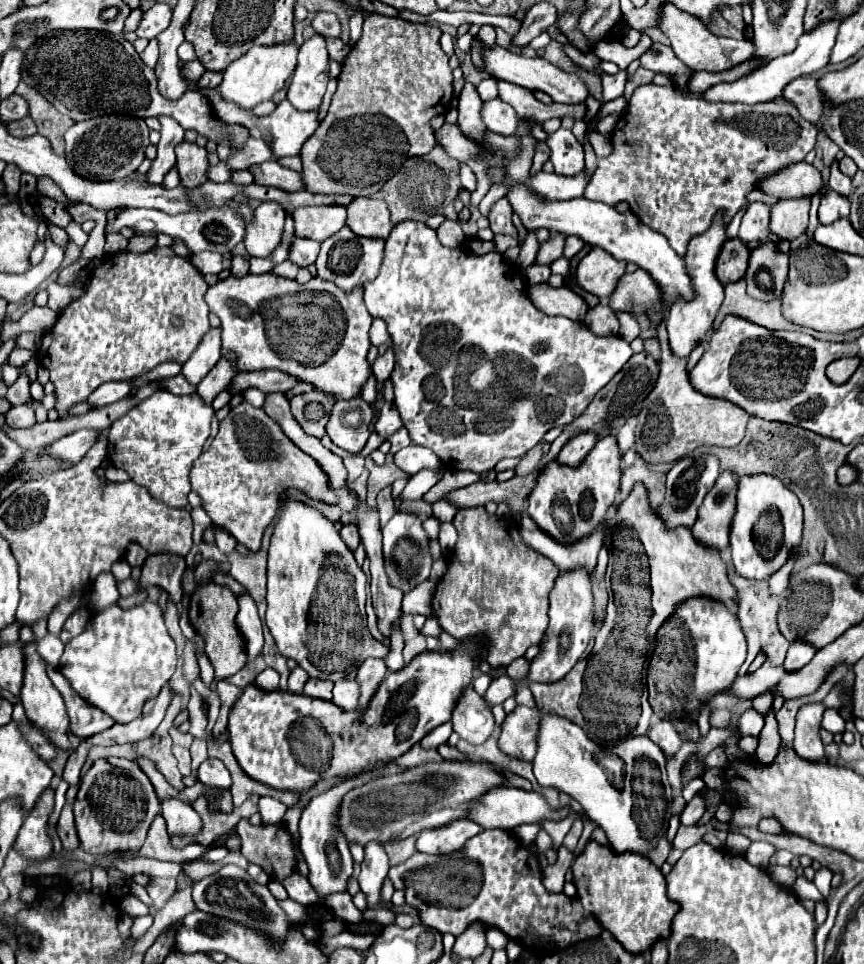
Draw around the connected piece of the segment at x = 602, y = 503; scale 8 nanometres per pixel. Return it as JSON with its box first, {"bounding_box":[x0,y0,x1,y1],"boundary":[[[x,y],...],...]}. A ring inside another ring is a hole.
{"bounding_box":[527,435,621,543],"boundary":[[[613,435],[601,437],[593,451],[581,461],[579,467],[565,467],[563,463],[549,463],[541,475],[537,475],[537,487],[533,487],[533,495],[527,499],[527,513],[529,517],[551,537],[573,543],[585,535],[589,535],[605,517],[609,505],[615,501],[615,493],[619,489],[621,479],[621,453],[617,439]],[[581,493],[583,493],[583,513],[581,513]],[[555,505],[565,505],[569,511],[569,517],[553,517]]]}

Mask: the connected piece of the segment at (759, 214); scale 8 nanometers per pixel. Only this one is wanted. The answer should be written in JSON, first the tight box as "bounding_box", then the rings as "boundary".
{"bounding_box":[739,203,771,243],"boundary":[[[751,203],[745,211],[745,215],[743,215],[743,221],[741,221],[741,227],[739,227],[739,239],[743,243],[767,239],[771,235],[769,213],[771,213],[771,205]]]}

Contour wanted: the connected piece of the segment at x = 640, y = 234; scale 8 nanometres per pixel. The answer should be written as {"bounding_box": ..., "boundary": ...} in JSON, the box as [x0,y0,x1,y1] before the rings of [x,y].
{"bounding_box":[507,183,693,305],"boundary":[[[525,183],[511,185],[507,199],[513,205],[513,211],[519,215],[519,219],[527,227],[527,231],[535,231],[535,229],[545,227],[551,233],[577,235],[589,245],[603,247],[615,259],[637,263],[637,267],[651,273],[651,277],[657,281],[657,285],[663,291],[663,299],[669,305],[675,301],[677,295],[681,295],[685,299],[689,299],[693,295],[691,281],[685,273],[683,257],[679,257],[669,247],[669,241],[661,233],[651,231],[651,227],[641,223],[641,219],[637,219],[637,215],[633,215],[631,211],[619,213],[611,205],[605,205],[599,201],[589,201],[585,197],[569,199],[569,201],[561,201],[561,203],[545,203],[545,199],[537,199],[537,195],[533,195],[533,191],[529,191],[529,187]]]}

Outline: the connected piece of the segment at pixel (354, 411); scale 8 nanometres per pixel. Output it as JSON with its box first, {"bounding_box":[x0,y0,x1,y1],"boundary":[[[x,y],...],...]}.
{"bounding_box":[327,397,371,453],"boundary":[[[361,397],[357,399],[347,399],[347,401],[337,401],[333,405],[333,411],[329,415],[327,423],[327,435],[331,441],[349,451],[349,453],[359,453],[367,439],[369,439],[369,421],[371,421],[371,407],[367,401]]]}

